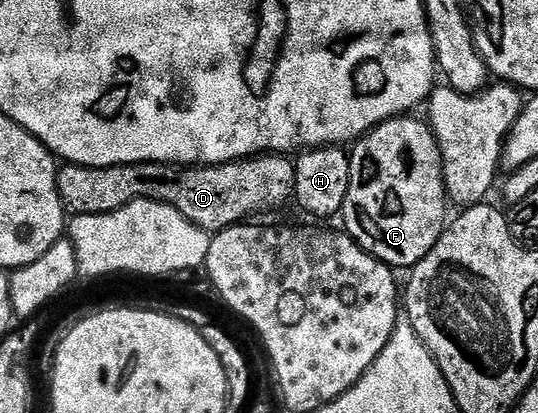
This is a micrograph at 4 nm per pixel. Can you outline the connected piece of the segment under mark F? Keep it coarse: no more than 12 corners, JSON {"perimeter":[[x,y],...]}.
{"perimeter":[[399,117],[349,152],[340,219],[414,268],[448,226],[429,122]]}

